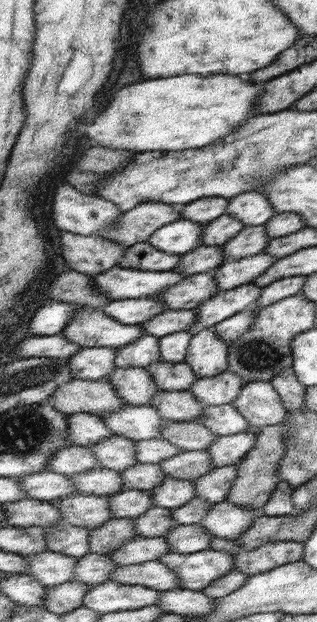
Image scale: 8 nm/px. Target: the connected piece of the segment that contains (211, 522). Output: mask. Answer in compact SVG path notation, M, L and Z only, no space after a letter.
M225 500L211 505L206 517L200 519L200 526L206 528L212 537L234 540L250 529L259 515L260 509L252 510Z

